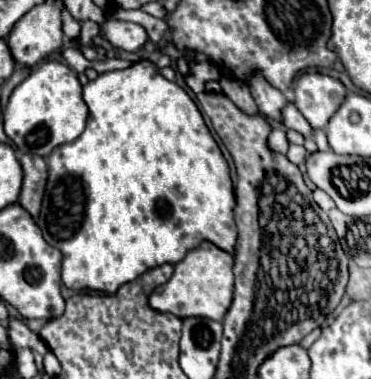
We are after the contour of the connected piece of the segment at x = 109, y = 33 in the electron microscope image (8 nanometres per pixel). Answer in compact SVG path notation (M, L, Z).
M106 20L102 24L102 36L126 52L138 52L148 42L148 34L140 24L122 20Z

